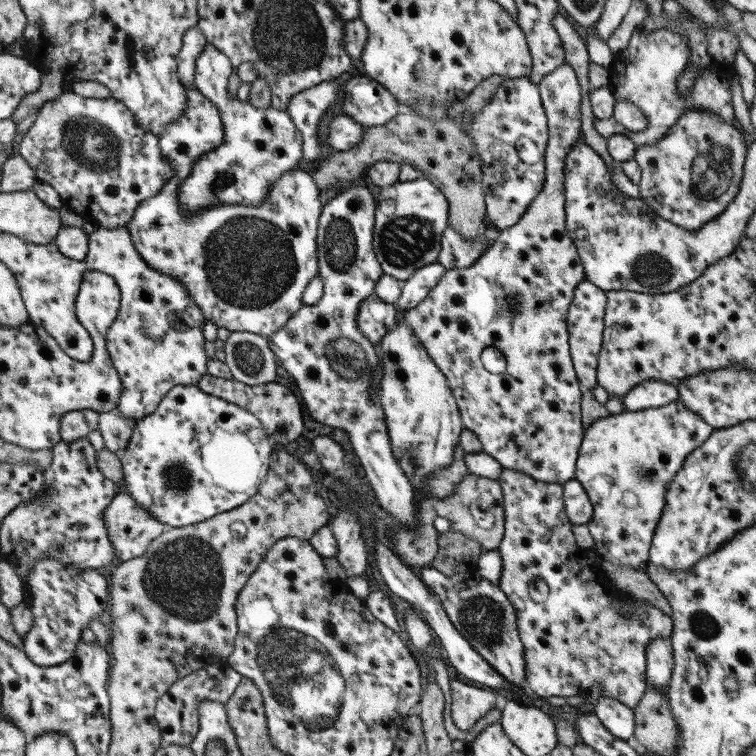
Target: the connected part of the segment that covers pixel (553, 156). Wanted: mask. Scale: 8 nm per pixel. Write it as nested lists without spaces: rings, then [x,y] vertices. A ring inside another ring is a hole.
[[[567,62],[553,71],[550,75],[540,82],[540,93],[544,103],[544,109],[548,116],[548,127],[550,128],[550,137],[548,140],[548,147],[546,150],[546,181],[544,189],[540,192],[540,196],[533,201],[532,207],[521,218],[520,223],[516,227],[506,229],[500,232],[499,239],[495,245],[489,246],[487,252],[483,257],[477,260],[468,268],[455,268],[448,271],[439,284],[433,288],[429,293],[427,299],[424,300],[418,307],[404,310],[404,318],[409,323],[409,326],[415,335],[419,337],[421,343],[427,349],[429,356],[435,361],[435,364],[445,373],[449,386],[452,388],[453,396],[456,397],[461,418],[464,420],[465,429],[472,430],[481,439],[483,450],[487,454],[496,458],[504,467],[509,467],[514,471],[518,471],[528,476],[535,478],[535,480],[549,481],[554,483],[561,483],[576,479],[576,470],[578,459],[580,458],[580,450],[584,443],[584,434],[586,428],[584,427],[583,413],[582,413],[582,395],[584,392],[583,386],[580,384],[580,378],[576,371],[574,360],[572,359],[572,349],[570,346],[570,336],[568,332],[568,316],[569,307],[572,306],[573,299],[576,298],[576,291],[582,282],[587,279],[585,276],[584,264],[578,251],[576,242],[568,234],[566,221],[568,220],[567,212],[567,198],[566,194],[566,158],[569,152],[576,146],[580,136],[584,134],[582,124],[582,94],[580,80],[577,73],[571,64]],[[487,348],[497,348],[506,358],[506,369],[499,374],[493,374],[485,368],[481,356]]]

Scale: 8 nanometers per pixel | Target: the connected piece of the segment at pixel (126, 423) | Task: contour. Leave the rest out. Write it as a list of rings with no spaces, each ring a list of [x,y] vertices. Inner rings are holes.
[[[115,410],[100,415],[99,430],[103,433],[106,448],[122,458],[124,450],[134,435],[137,418],[125,418]]]

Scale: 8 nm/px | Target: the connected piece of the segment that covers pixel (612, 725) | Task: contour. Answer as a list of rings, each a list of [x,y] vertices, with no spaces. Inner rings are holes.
[[[601,697],[594,706],[594,714],[618,738],[629,740],[636,734],[634,709],[613,698]]]

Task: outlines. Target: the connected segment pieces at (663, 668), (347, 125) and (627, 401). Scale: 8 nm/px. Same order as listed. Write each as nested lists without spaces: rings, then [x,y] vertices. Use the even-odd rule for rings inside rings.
[[[670,637],[654,638],[648,646],[648,682],[653,689],[665,693],[674,665],[670,647]]]
[[[341,114],[329,122],[326,142],[335,151],[346,151],[356,147],[367,130],[369,127]]]
[[[646,380],[622,399],[624,411],[645,410],[665,406],[678,398],[676,386],[660,380]]]

